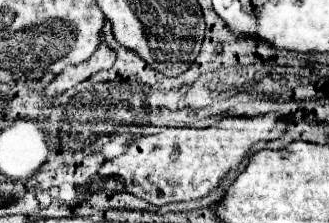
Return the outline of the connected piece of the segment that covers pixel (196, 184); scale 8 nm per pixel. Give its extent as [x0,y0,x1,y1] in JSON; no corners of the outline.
[99,114,287,206]

